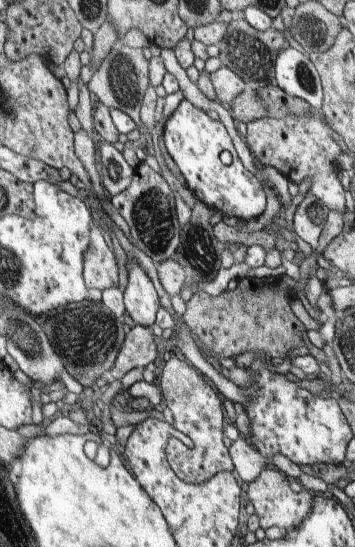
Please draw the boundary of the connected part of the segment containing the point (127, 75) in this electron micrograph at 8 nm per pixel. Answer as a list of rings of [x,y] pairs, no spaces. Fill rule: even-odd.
[[[116,45],[103,59],[98,71],[95,71],[88,82],[88,89],[97,96],[99,102],[110,109],[119,109],[126,112],[136,124],[139,124],[142,96],[149,85],[150,66],[149,61],[143,55],[143,49]]]

